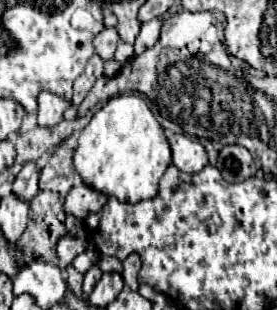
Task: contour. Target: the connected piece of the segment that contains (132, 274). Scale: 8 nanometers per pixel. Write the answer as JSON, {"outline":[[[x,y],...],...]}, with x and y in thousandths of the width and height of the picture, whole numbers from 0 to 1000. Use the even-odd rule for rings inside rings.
{"outline":[[[466,819],[451,839],[444,839],[444,903],[451,903],[451,923],[466,935],[495,935],[502,929],[502,910],[495,910],[495,884],[509,871],[509,832],[502,819]]]}

